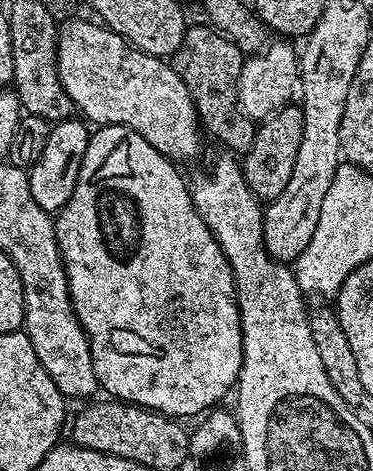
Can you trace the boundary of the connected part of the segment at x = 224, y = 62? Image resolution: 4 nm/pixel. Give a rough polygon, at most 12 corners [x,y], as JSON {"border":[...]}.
{"border":[[210,25],[172,54],[205,132],[232,153],[254,145],[238,117],[244,52]]}

